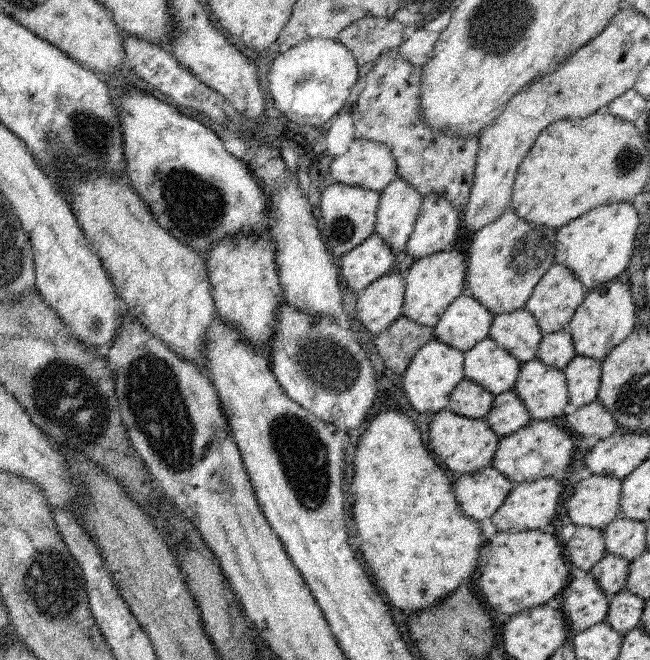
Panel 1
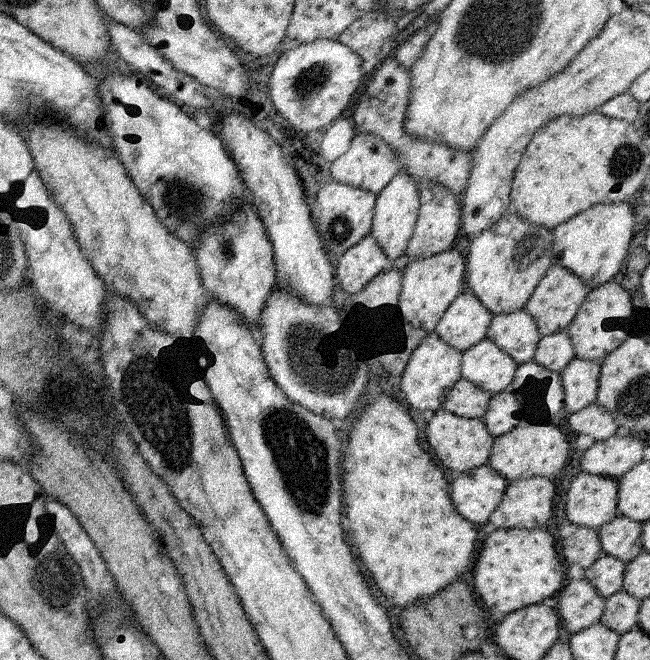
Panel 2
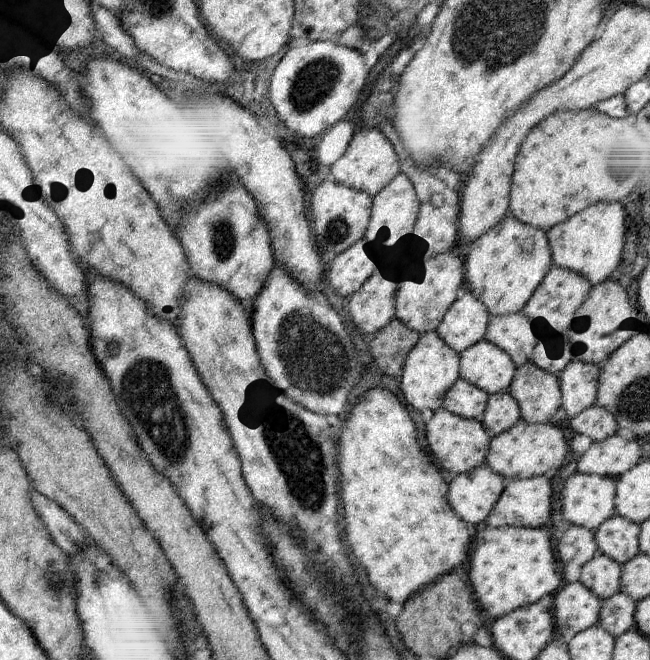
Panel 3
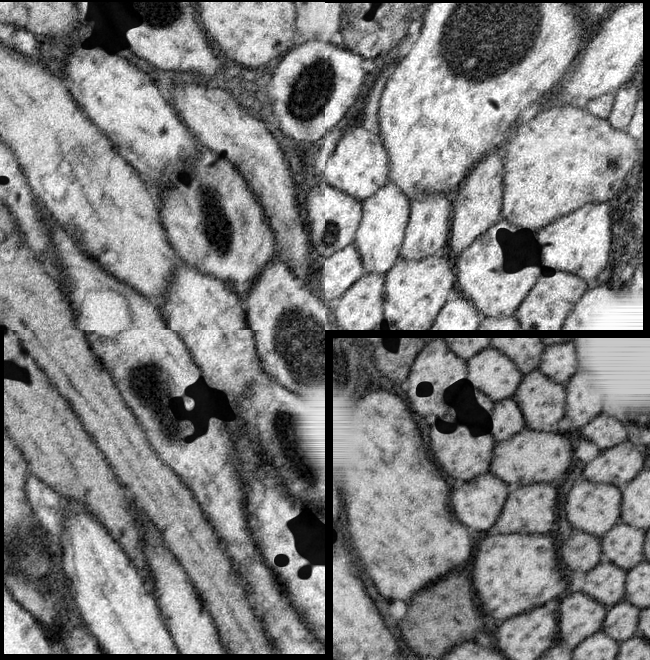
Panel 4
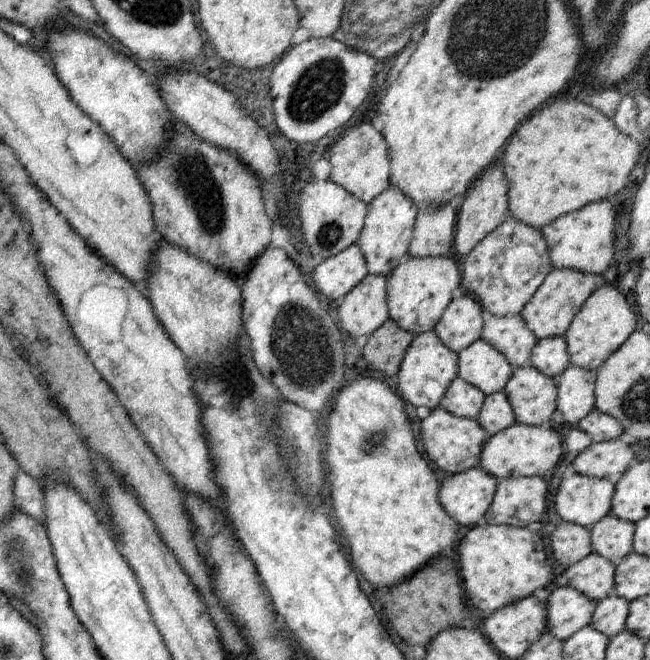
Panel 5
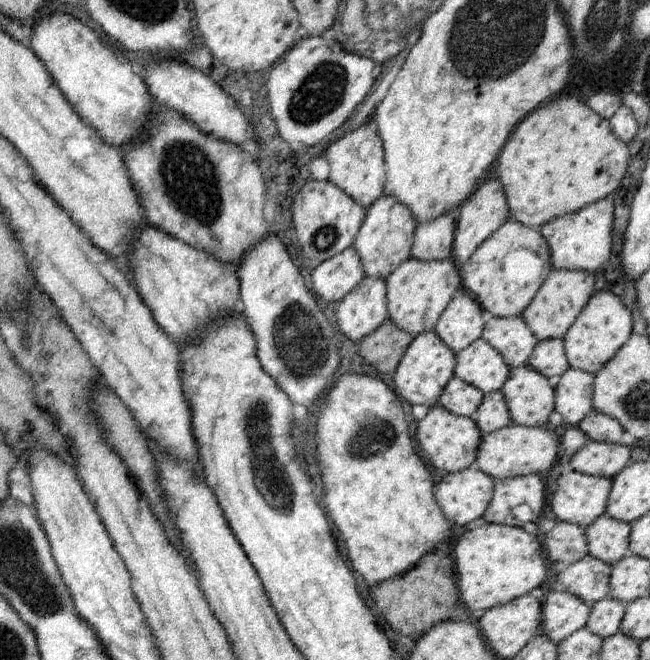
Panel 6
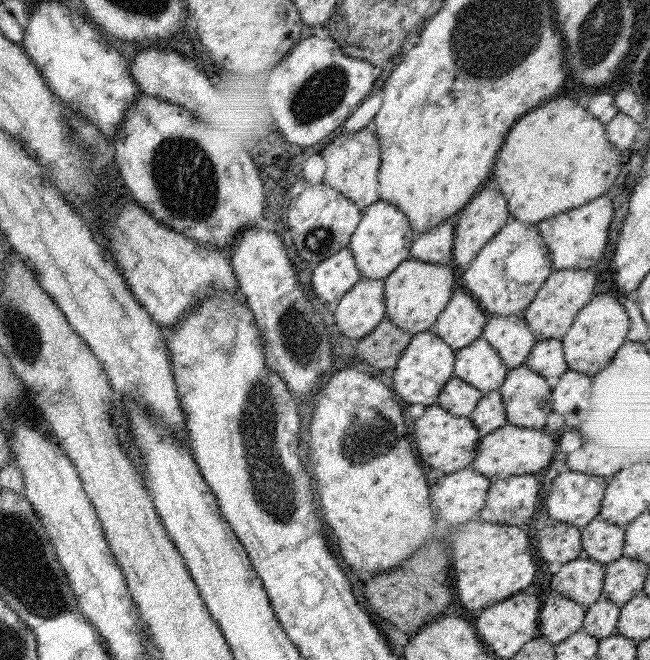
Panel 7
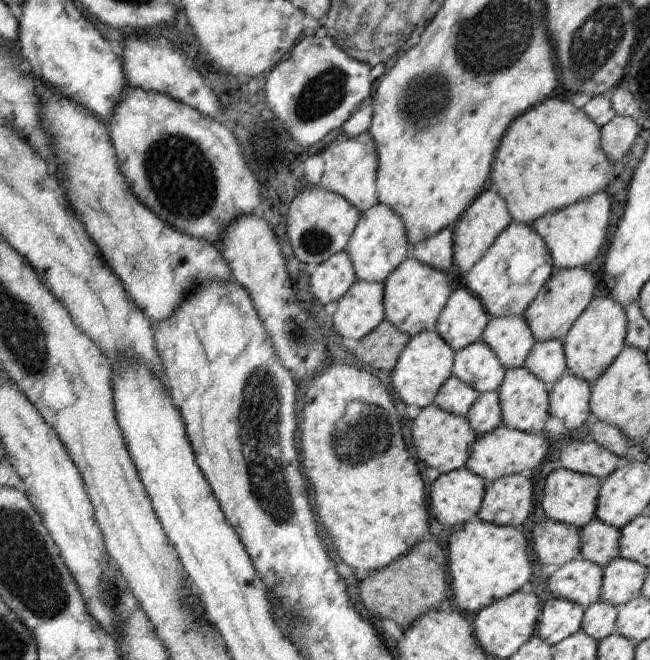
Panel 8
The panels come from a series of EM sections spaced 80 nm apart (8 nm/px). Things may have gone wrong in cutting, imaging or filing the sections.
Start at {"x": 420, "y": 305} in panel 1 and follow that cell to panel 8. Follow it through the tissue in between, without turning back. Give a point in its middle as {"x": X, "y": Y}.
{"x": 415, "y": 295}

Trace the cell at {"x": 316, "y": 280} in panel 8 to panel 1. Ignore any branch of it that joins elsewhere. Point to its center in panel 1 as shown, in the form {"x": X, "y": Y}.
{"x": 367, "y": 263}

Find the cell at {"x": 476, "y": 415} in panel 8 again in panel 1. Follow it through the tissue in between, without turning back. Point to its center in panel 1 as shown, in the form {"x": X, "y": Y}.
{"x": 508, "y": 414}

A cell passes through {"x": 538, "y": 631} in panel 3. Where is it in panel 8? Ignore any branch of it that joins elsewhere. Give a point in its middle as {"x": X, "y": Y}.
{"x": 502, "y": 628}

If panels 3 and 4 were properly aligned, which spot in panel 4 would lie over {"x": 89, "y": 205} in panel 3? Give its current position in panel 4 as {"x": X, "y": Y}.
{"x": 89, "y": 207}

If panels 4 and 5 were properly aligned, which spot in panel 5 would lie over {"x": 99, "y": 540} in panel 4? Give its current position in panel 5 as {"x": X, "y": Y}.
{"x": 95, "y": 546}

